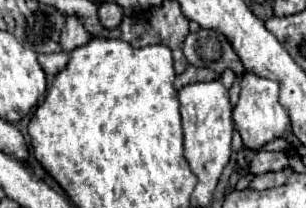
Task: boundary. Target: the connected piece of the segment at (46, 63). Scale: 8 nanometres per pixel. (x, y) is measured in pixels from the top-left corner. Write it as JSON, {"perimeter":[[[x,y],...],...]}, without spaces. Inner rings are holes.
{"perimeter":[[[55,53],[55,55],[39,55],[39,63],[41,67],[47,71],[47,75],[57,75],[61,69],[65,69],[65,65],[69,63],[69,55],[67,53]]]}

